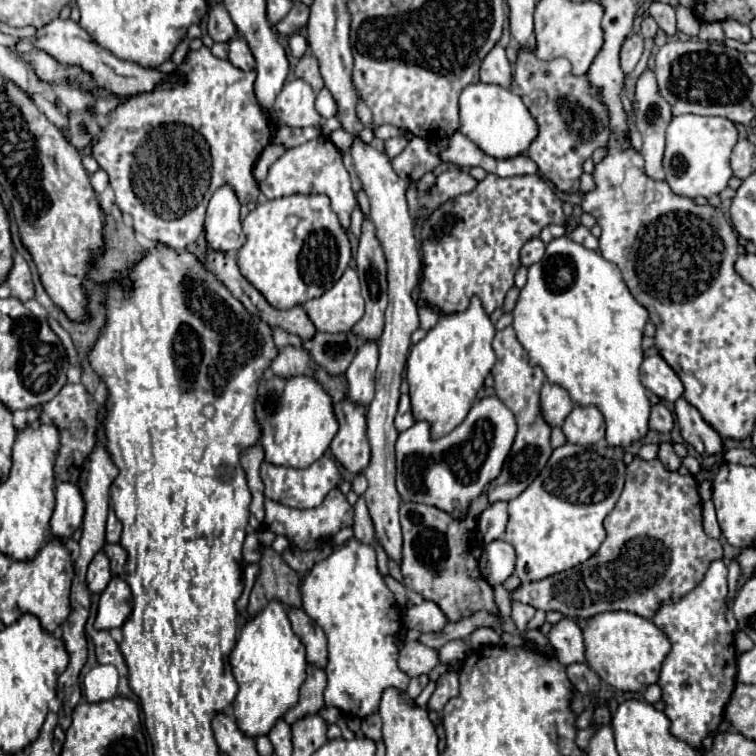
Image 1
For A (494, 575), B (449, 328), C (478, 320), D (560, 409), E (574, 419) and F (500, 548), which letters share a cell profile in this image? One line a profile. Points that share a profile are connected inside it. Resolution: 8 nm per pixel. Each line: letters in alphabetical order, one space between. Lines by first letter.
A F
B C
D
E

